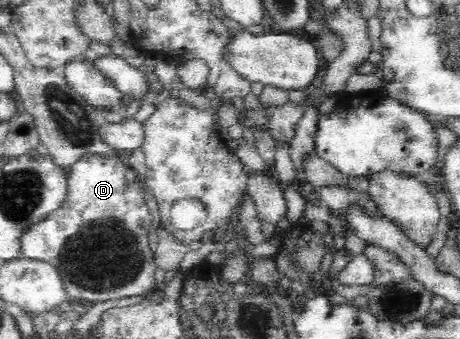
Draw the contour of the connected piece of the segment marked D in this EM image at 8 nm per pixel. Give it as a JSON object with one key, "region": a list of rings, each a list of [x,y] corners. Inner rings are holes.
{"region":[[[85,154],[68,168],[69,190],[67,200],[61,208],[49,213],[39,222],[31,223],[19,236],[18,249],[21,256],[33,260],[47,261],[58,268],[66,296],[81,303],[129,298],[129,296],[151,295],[156,291],[154,251],[149,247],[149,231],[153,216],[145,202],[143,178],[129,165],[114,157],[105,158],[96,154]]]}

